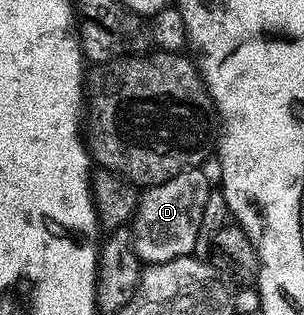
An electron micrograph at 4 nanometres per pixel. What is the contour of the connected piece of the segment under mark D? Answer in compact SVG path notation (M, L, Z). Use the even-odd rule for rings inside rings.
M201 167L184 170L160 185L149 187L139 197L130 229L135 254L141 263L166 263L172 259L189 257L193 253L206 200L212 189L205 172Z

